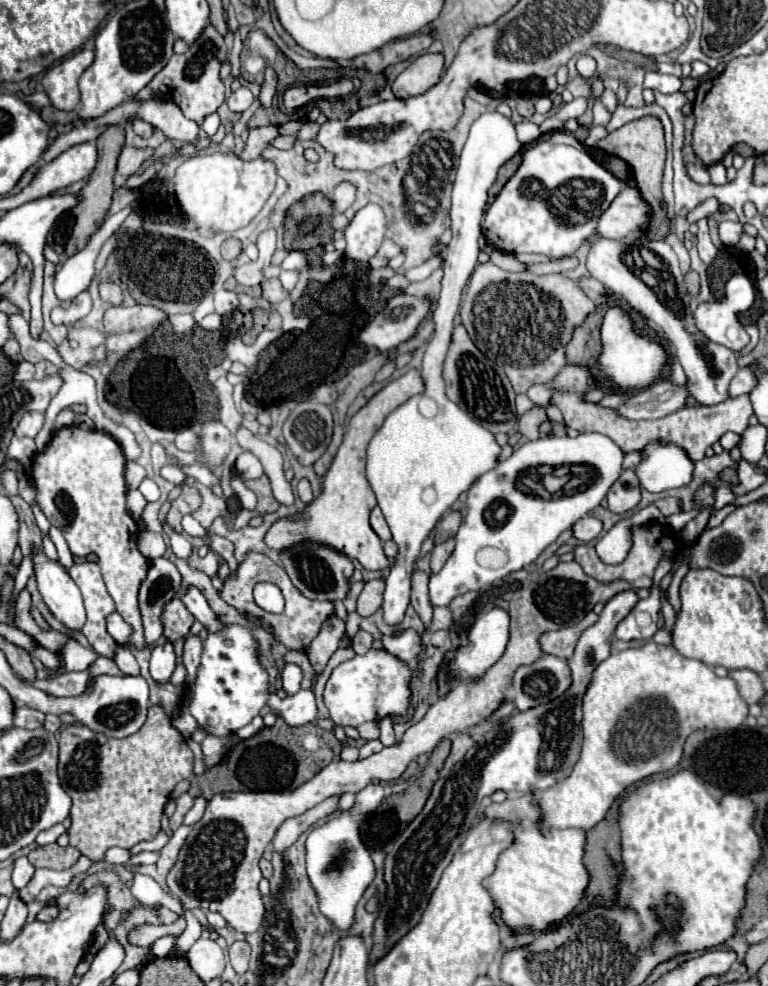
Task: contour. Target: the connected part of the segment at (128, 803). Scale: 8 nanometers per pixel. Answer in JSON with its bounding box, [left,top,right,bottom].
[58,707,194,863]

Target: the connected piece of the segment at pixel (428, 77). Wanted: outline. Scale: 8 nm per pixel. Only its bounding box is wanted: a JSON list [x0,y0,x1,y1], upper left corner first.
[392,53,444,99]

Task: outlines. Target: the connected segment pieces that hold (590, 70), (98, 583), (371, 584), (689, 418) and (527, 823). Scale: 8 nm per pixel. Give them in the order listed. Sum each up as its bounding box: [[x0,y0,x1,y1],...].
[[576,55,596,79],[68,561,118,659],[356,579,384,617],[552,393,752,461],[484,793,588,931]]

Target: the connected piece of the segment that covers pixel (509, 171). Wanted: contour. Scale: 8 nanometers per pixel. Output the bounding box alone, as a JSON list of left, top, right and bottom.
[488,153,522,203]

